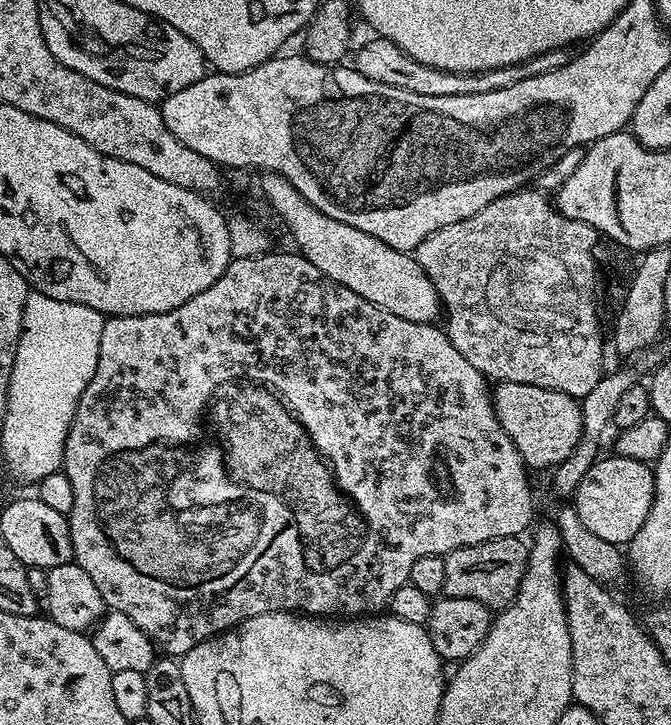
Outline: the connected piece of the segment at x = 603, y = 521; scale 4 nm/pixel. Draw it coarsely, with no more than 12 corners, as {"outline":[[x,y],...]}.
{"outline":[[609,454],[574,495],[578,518],[627,546],[650,513],[655,474]]}

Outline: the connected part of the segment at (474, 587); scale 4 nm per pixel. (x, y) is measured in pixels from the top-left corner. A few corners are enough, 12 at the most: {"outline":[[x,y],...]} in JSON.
{"outline":[[507,536],[448,553],[443,595],[493,610],[519,593],[529,545]]}

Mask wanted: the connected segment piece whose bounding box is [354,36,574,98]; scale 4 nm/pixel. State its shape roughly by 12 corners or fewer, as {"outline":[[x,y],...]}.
{"outline":[[384,36],[357,47],[370,82],[434,98],[490,94],[571,62],[571,47],[492,72],[426,66]]}

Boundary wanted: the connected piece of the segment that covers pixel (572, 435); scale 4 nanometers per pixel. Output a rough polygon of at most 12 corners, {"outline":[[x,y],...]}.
{"outline":[[499,381],[493,404],[529,469],[555,468],[583,431],[561,391]]}

